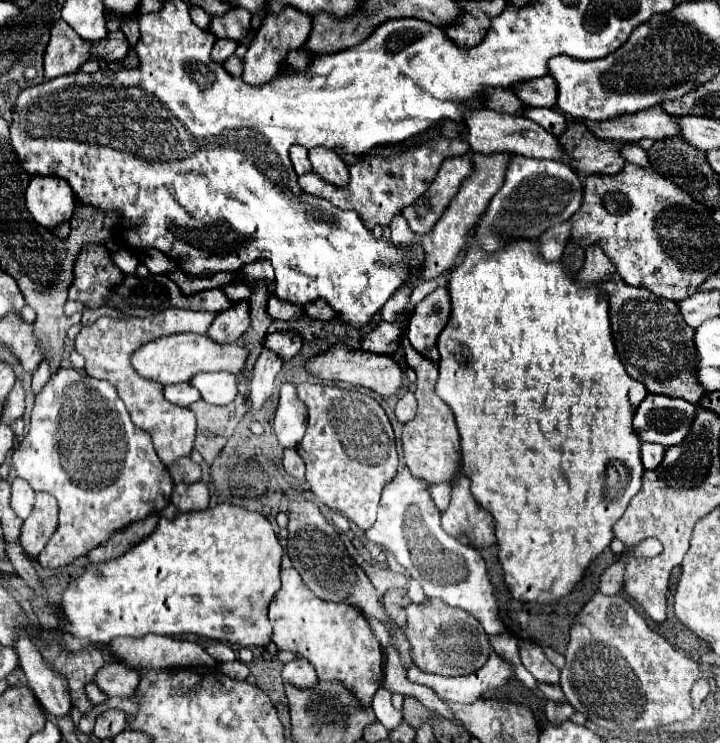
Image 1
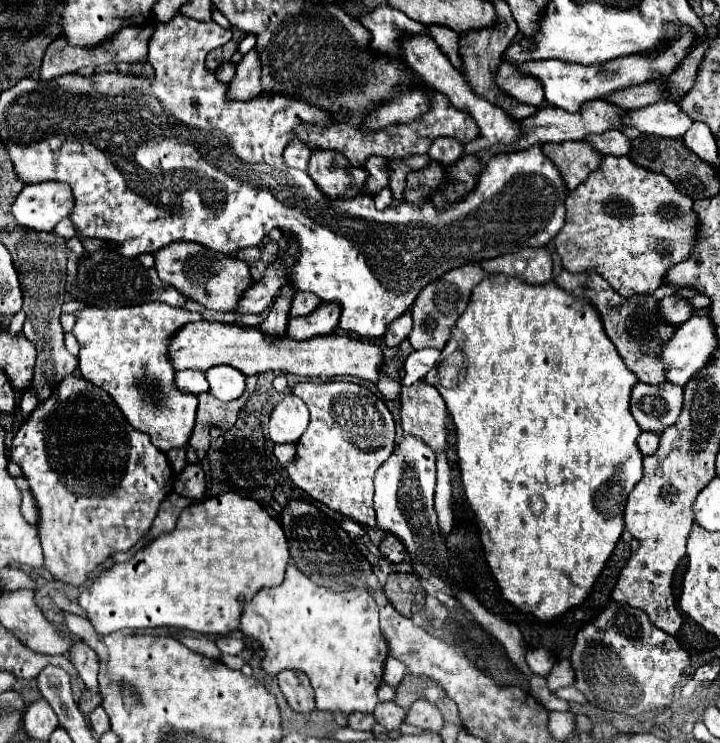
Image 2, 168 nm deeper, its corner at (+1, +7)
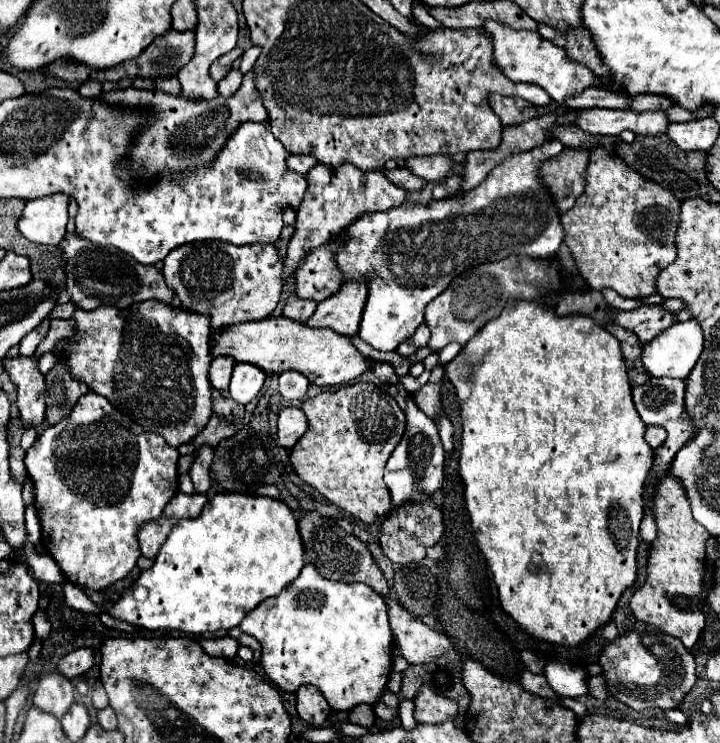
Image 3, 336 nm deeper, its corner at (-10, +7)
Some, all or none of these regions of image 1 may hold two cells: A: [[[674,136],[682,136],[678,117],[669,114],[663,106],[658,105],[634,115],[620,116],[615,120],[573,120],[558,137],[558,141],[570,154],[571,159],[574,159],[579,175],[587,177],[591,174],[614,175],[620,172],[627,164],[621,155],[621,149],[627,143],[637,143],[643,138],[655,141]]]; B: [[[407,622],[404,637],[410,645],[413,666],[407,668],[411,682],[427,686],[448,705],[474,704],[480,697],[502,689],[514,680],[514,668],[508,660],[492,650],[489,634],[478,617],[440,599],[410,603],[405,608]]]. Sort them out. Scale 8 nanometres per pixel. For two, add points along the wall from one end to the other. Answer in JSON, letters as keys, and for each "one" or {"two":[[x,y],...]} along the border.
{"A":{"two":[[582,121],[594,134],[601,138],[627,142]]},"B":{"two":[[492,650],[482,667],[466,675],[439,675],[422,671],[418,667],[413,666]]}}

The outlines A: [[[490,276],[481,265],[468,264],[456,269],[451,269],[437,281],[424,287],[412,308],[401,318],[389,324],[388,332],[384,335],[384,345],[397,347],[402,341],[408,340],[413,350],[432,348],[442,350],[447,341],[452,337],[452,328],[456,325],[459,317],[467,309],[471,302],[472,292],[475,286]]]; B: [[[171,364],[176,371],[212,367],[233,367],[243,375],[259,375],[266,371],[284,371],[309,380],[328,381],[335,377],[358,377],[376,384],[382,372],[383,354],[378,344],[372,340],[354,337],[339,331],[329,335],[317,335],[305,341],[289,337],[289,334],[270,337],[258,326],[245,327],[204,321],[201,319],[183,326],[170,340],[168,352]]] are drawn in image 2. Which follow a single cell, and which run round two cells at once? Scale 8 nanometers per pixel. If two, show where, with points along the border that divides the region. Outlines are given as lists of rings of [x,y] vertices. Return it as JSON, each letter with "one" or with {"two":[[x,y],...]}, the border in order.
{"A":{"two":[[409,311],[412,327],[407,335],[408,339]]},"B":"one"}

